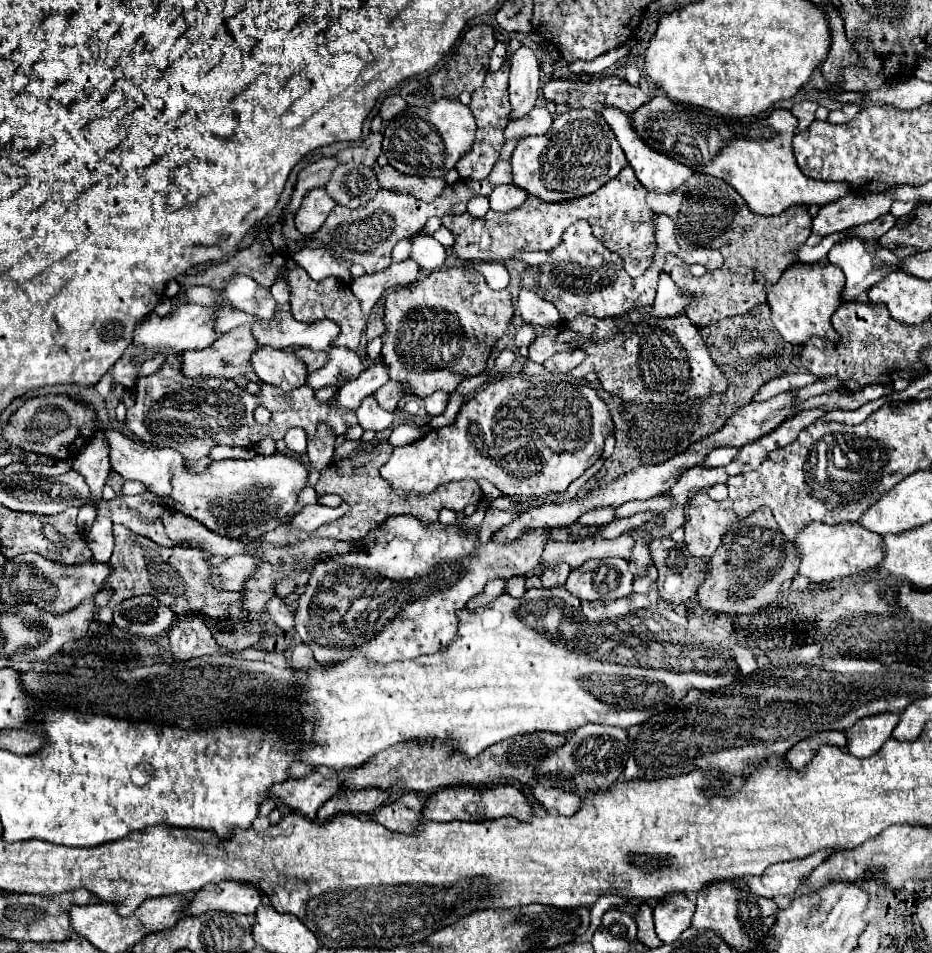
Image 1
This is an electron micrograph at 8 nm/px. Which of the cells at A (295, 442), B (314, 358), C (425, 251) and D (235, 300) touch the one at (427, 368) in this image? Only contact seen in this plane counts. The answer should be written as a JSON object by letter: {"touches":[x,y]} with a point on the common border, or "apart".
{"A":"apart","B":"apart","C":{"touches":[433,270]},"D":"apart"}

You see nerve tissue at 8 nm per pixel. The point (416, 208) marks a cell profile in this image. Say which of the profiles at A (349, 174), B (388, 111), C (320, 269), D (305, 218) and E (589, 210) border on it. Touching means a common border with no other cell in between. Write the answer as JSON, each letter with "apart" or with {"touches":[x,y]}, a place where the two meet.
{"A":{"touches":[361,205]},"B":"apart","C":{"touches":[329,250]},"D":{"touches":[317,229]},"E":{"touches":[453,214]}}

